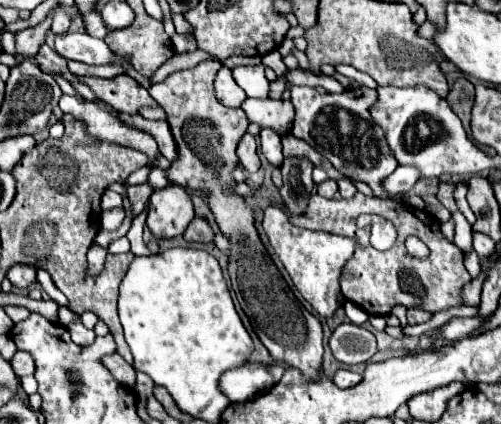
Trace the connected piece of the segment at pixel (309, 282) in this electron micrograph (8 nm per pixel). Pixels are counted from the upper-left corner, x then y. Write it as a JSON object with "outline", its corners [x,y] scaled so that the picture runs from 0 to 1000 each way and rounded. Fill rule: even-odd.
{"outline":[[[535,488],[527,498],[523,535],[527,535],[551,601],[559,606],[571,639],[579,644],[579,653],[583,653],[591,682],[599,686],[599,696],[647,752],[667,748],[667,738],[679,724],[679,705],[683,705],[683,691],[679,691],[683,634],[703,611],[707,587],[711,587],[711,568],[699,564],[699,559],[683,559],[683,554],[663,554],[663,550],[647,550],[647,545],[619,545],[619,540],[587,535],[575,521],[575,512],[551,488]]]}

